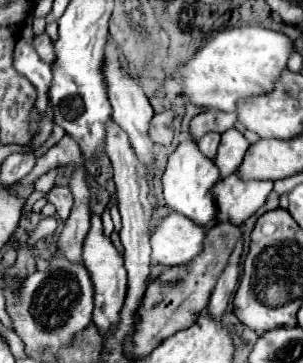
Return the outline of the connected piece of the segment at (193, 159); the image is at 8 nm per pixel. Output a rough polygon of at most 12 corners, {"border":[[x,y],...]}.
{"border":[[187,138],[169,156],[165,202],[201,228],[215,220],[219,170]]}

